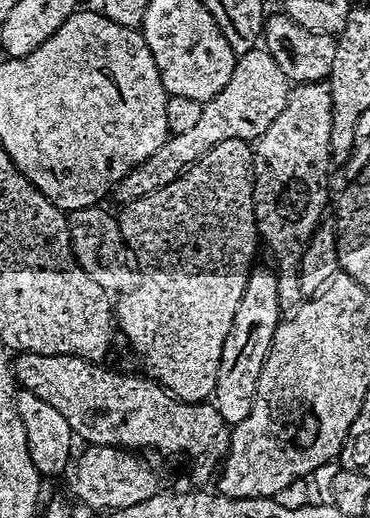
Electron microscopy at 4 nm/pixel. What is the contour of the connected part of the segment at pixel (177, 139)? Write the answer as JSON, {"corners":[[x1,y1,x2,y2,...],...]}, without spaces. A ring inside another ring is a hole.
{"corners":[[251,49,241,52,235,58,232,77,228,77,228,85,224,85,220,93,202,103,202,112,196,125,185,133,176,133,166,138,160,149,152,153,152,157,145,159,138,167,132,168,121,181,115,183,112,199,115,199,118,205,125,205,152,193,157,187,176,181,176,177,180,177,197,159,204,157,208,149,220,145,220,141,259,139,264,129,268,129,268,125,276,121,280,109,284,109,291,90,291,84,284,77,284,73,280,73,280,65,272,61,266,50]]}

